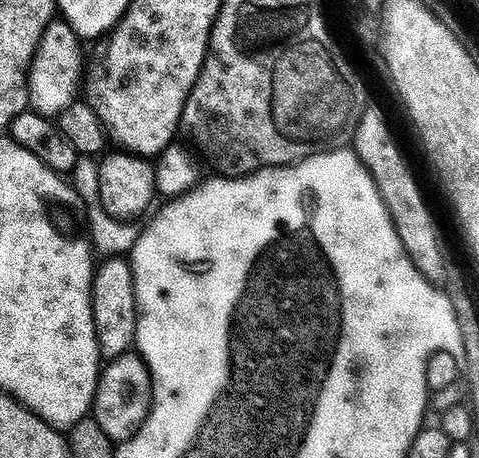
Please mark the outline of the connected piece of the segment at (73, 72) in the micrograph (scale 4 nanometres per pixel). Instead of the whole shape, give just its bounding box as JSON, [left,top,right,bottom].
[29,22,87,118]

